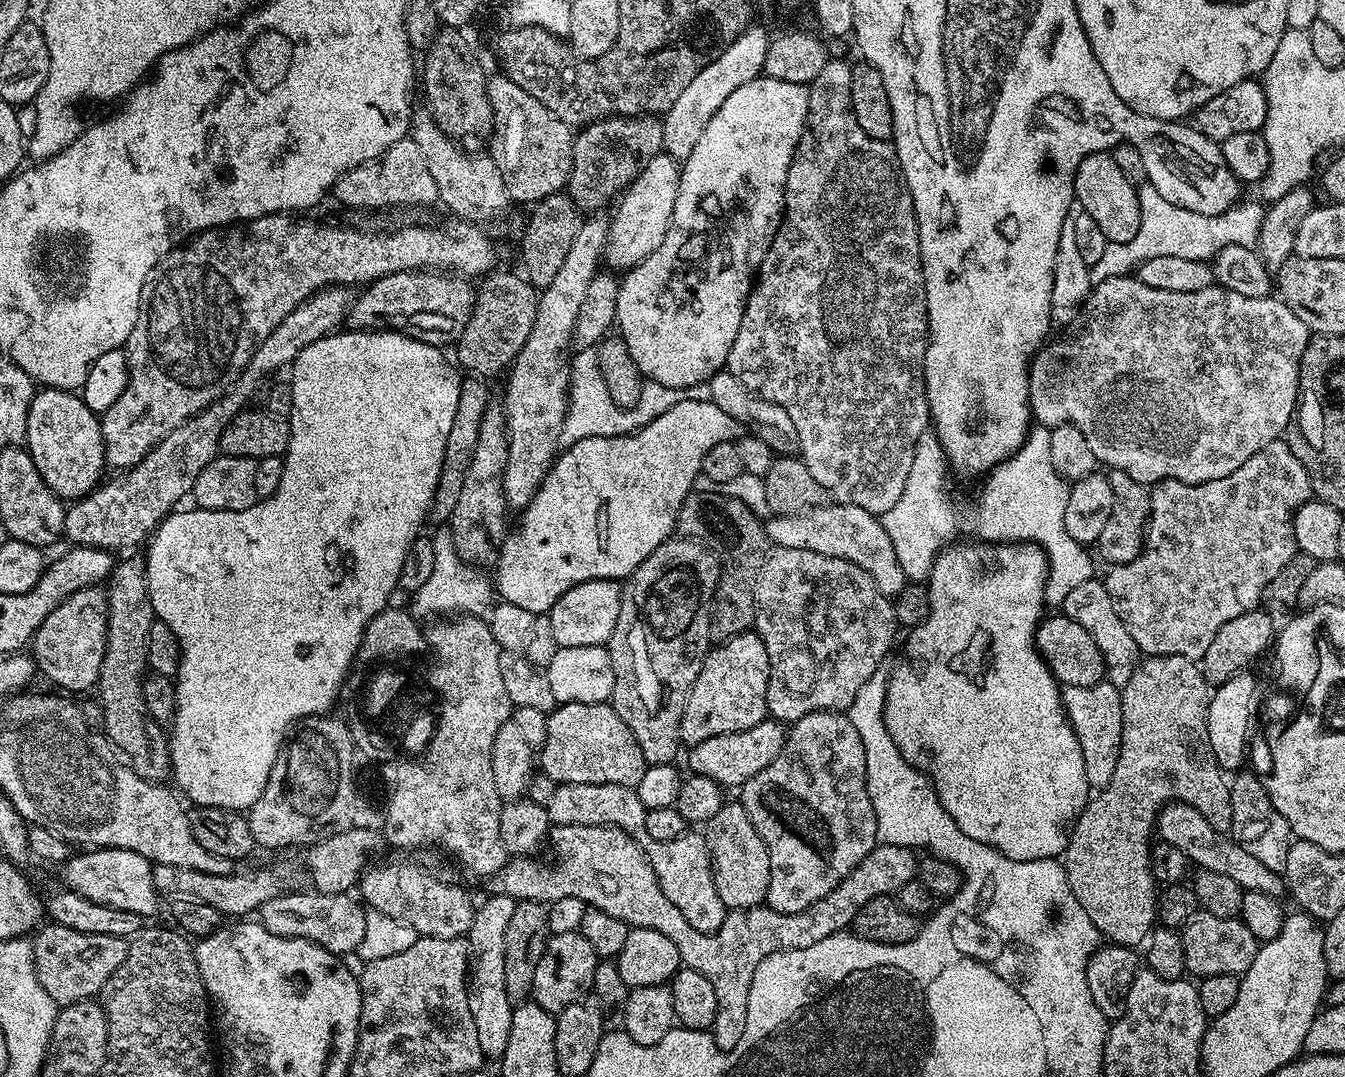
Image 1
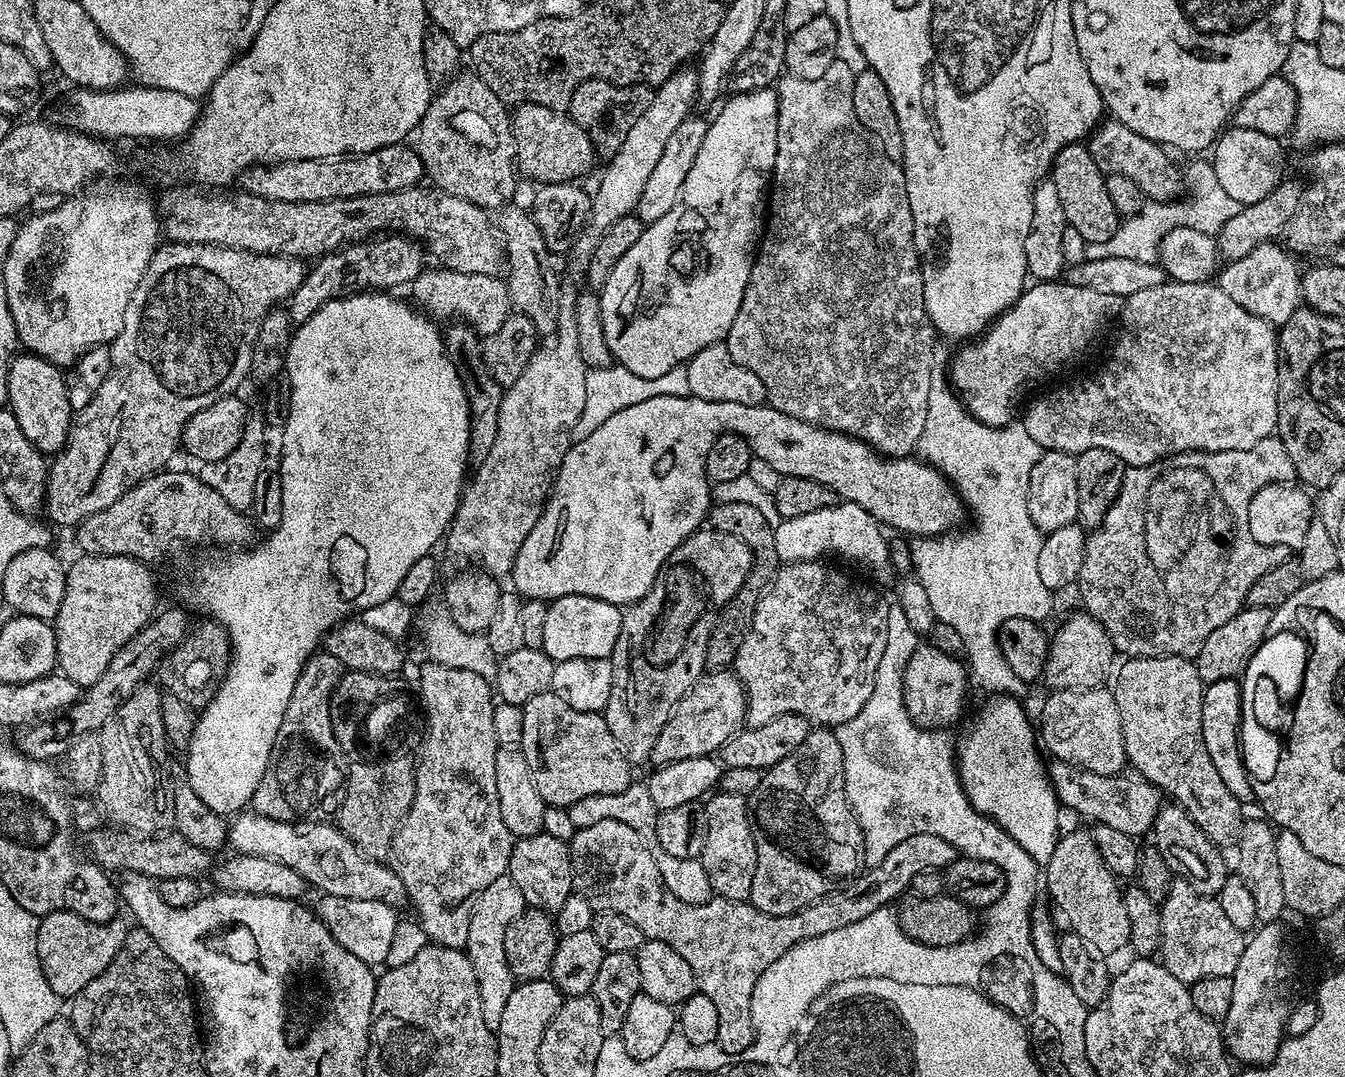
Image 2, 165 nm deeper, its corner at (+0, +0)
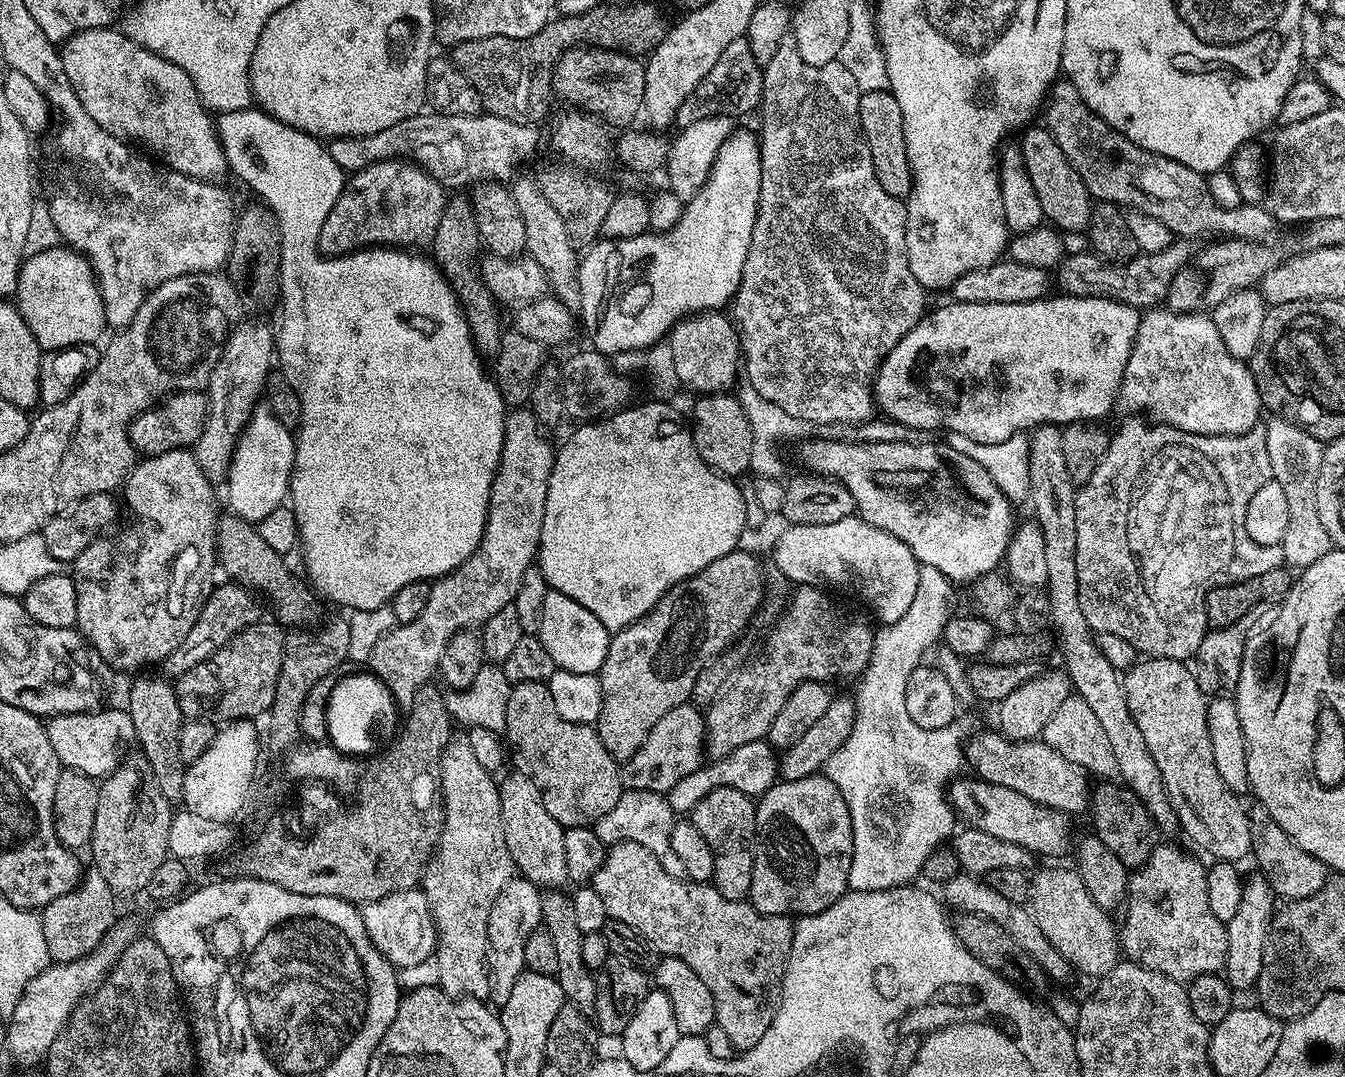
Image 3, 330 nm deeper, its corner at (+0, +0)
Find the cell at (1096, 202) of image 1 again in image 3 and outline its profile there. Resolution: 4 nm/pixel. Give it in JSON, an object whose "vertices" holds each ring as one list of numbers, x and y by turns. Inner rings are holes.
{"vertices":[[1025,127,1022,132,1024,137,1018,140,1018,145,1026,162,1026,174,1030,174,1030,182,1034,182,1034,192,1038,194,1038,202,1042,202,1045,221,1064,234,1084,232,1091,222,1093,196,1066,154,1062,154,1062,146,1054,142,1054,134,1050,134,1047,127,1036,127]]}

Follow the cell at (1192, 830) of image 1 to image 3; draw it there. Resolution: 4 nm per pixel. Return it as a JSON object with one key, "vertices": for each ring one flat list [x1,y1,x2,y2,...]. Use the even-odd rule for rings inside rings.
{"vertices":[[991,730,992,732,980,732,971,736,965,741,964,744,964,755,965,761,970,768,974,768,975,772,973,772,979,779,984,779,986,781,994,782,995,785,1002,785,1011,788,1012,790,1016,790,1020,794,1024,794,1024,796,1030,798,1032,801,1036,801,1039,804,1046,805,1048,808,1058,809,1060,812,1066,812,1069,815,1075,816,1076,813,1084,811,1084,813,1089,809,1090,806,1090,795,1092,792,1092,778,1090,773,1084,766,1080,766,1076,762,1071,762,1070,759,1064,758,1062,754,1058,754,1056,750,1050,747,1049,744,1045,743,1041,739,1034,740,1022,740,1022,741,1013,741,1005,738,1003,735,999,733,999,731]]}

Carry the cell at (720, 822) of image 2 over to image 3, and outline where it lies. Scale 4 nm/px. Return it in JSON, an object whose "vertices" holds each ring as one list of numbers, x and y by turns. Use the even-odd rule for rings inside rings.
{"vertices":[[716,788,694,806,690,819,694,826,698,826,698,830,702,830,702,838,706,838,710,845,710,854,714,854,714,874,710,881,712,887,722,894,722,898,747,901,754,870,754,841,757,839,753,797,734,788]]}

